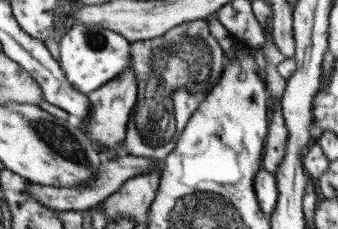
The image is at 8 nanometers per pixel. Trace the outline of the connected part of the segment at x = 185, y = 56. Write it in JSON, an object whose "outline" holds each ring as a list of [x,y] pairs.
{"outline":[[[203,20],[184,22],[160,37],[130,43],[137,101],[131,110],[122,151],[133,157],[162,160],[174,147],[179,132],[222,71],[224,54]]]}

